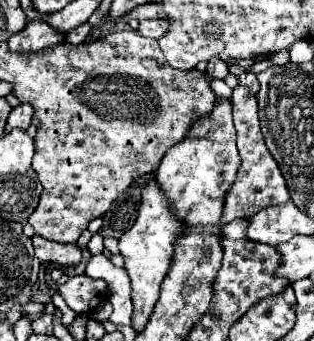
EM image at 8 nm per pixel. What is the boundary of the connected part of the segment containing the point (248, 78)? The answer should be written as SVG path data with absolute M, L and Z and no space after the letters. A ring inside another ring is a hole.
M241 73L241 75L237 75L237 81L239 81L239 85L243 85L243 87L249 87L251 95L255 95L255 93L259 91L259 83L257 83L257 77L255 77L255 73Z

